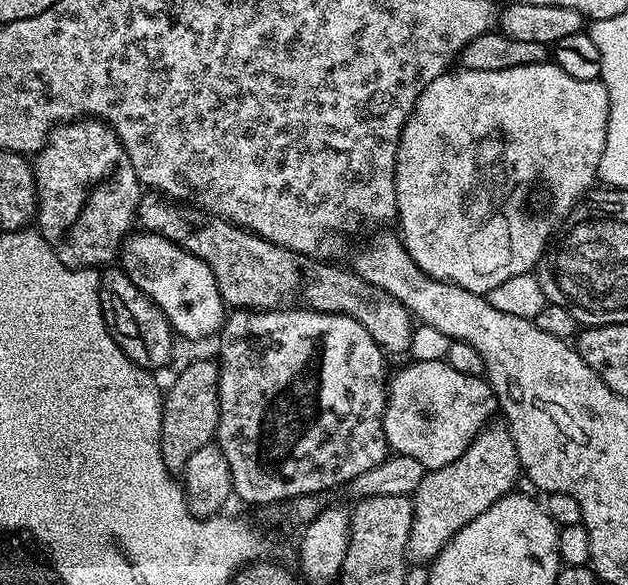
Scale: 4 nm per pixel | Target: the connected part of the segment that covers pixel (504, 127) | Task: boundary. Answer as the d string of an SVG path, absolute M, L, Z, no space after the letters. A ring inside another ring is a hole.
M555 63L510 67L506 71L460 69L443 73L438 79L434 79L434 83L430 83L430 87L426 87L422 95L418 95L418 103L408 116L400 136L396 156L396 217L400 221L401 231L404 232L402 244L417 267L435 281L448 281L451 285L481 295L487 295L491 289L498 287L498 283L506 283L506 279L514 279L514 275L533 272L543 257L544 250L549 248L554 234L567 222L569 213L597 184L602 151L606 147L609 111L610 99L603 81L574 79Z

